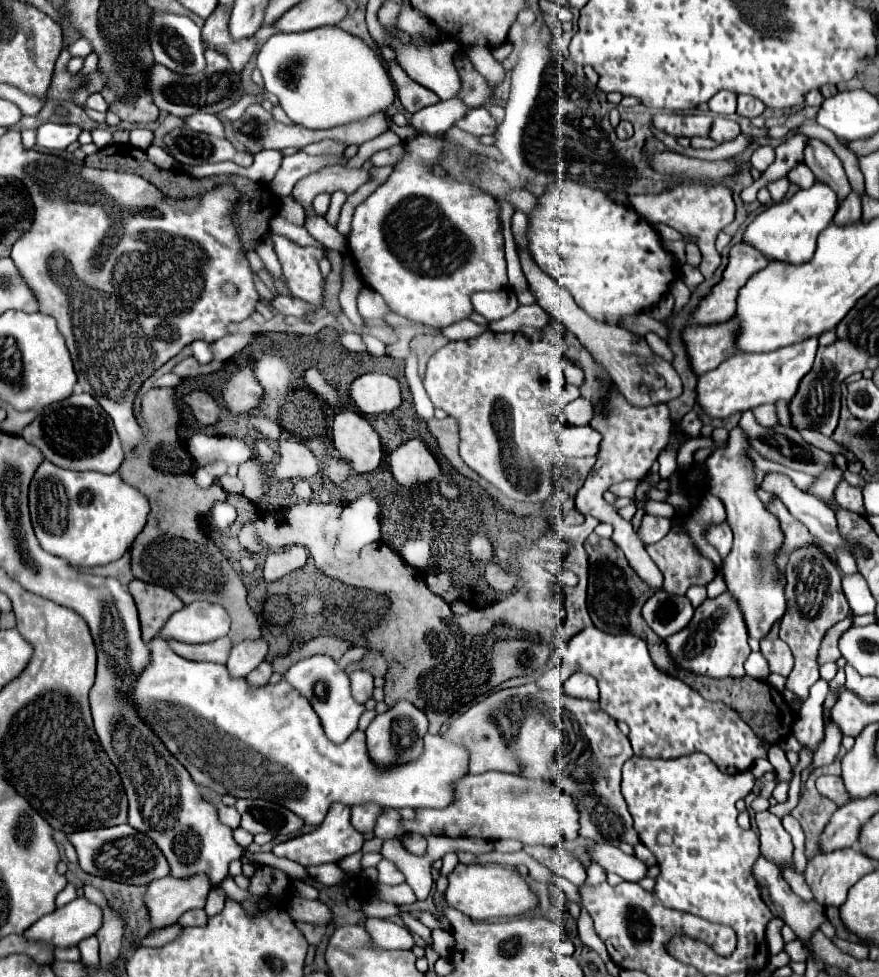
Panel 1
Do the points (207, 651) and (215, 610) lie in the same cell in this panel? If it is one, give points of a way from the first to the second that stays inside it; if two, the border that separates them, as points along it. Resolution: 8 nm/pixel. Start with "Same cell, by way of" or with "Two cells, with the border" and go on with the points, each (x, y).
Two cells, with the border (168, 641), (174, 640), (179, 642), (186, 642), (189, 644), (204, 644), (207, 642), (214, 642), (215, 640), (228, 636)

